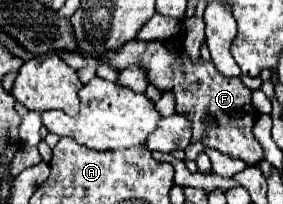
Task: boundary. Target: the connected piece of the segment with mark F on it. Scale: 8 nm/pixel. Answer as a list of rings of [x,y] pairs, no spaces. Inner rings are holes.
[[[137,38],[125,42],[119,50],[105,50],[99,58],[117,70],[125,70],[133,64],[139,64],[145,70],[149,84],[153,84],[161,94],[173,92],[175,114],[183,114],[191,120],[191,144],[201,142],[223,154],[243,160],[247,166],[257,166],[261,160],[265,160],[265,152],[253,136],[257,110],[251,102],[251,90],[239,78],[223,76],[213,66],[213,62],[193,62],[185,50],[171,52],[165,40],[141,42]],[[205,120],[209,120],[209,124],[205,124]]]

